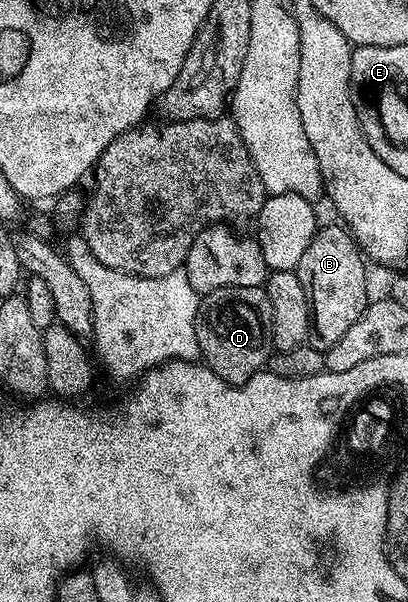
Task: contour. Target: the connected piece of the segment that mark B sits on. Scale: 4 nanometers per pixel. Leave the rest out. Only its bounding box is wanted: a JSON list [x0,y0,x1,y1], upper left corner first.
[296,222,368,349]

